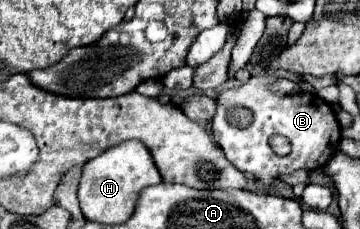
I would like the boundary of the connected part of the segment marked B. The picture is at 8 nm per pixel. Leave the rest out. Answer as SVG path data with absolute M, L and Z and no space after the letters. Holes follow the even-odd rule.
M265 72L251 76L243 86L223 90L217 98L217 112L211 124L213 138L223 148L227 160L241 172L249 174L259 186L269 186L279 176L297 172L297 168L321 168L325 160L339 150L341 142L341 126L333 108L317 94L273 92L271 84L277 78L275 72ZM273 134L289 138L291 152L287 156L277 156L269 146Z

